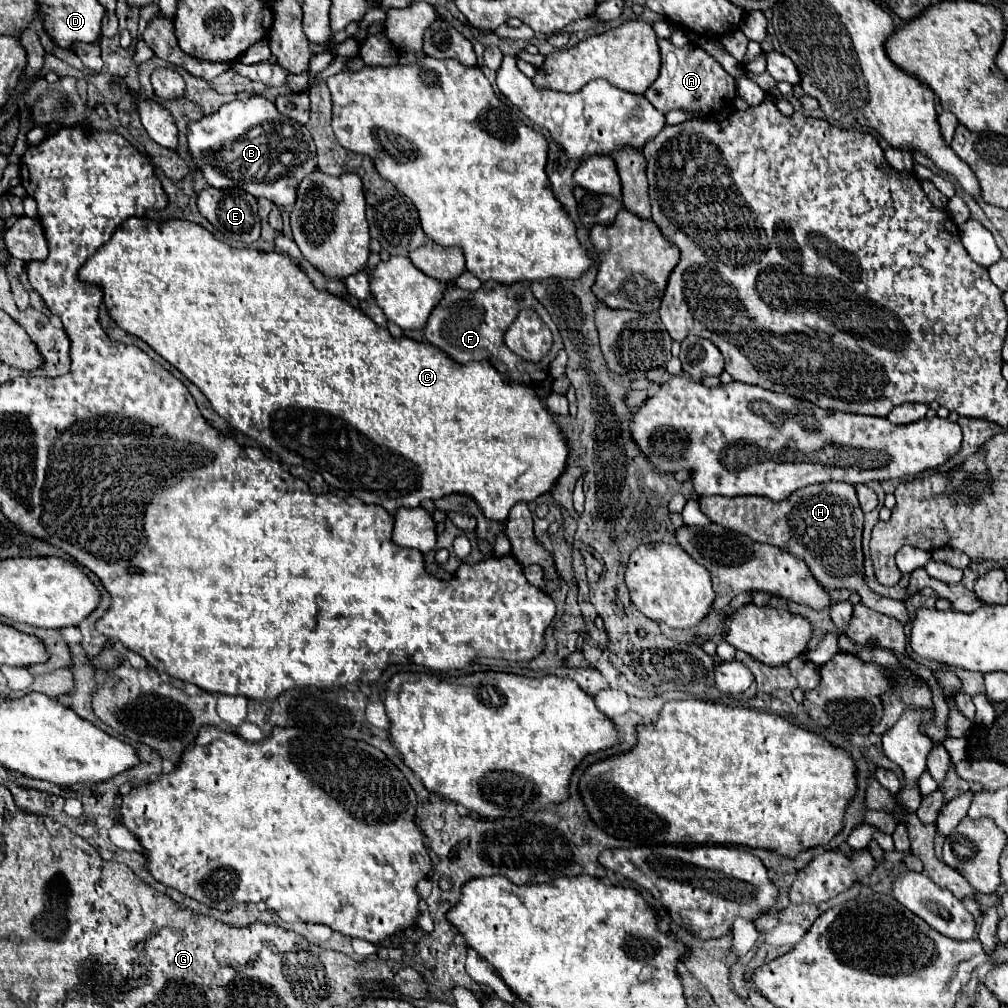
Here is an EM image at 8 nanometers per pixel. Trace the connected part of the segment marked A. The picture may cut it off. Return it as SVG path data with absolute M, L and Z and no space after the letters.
M659 40L661 48L661 72L659 78L647 88L645 96L657 110L687 110L693 114L715 114L733 102L737 96L735 78L723 70L723 66L709 56L701 46L687 44L683 48L673 46L671 40Z

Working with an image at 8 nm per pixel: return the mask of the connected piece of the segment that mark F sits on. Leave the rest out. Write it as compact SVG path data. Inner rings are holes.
M449 282L445 292L443 292L443 298L437 302L433 312L429 314L429 320L423 328L425 338L433 346L437 346L445 354L449 354L453 360L457 360L459 364L467 364L471 360L491 360L491 364L499 372L509 374L513 380L521 380L525 384L539 386L549 376L549 364L557 356L557 352L563 348L563 340L561 340L561 334L559 334L557 326L553 324L549 312L539 304L539 300L533 298L533 304L529 304L529 292L527 290L529 288L525 284L497 286L497 282L483 282L479 290L469 292L469 290L463 290L457 284ZM529 306L533 306L533 310L545 320L545 324L553 332L553 346L541 362L527 362L527 360L519 358L503 342L503 336L505 336L507 328L513 324L513 320L517 318L517 314L523 308L529 308Z

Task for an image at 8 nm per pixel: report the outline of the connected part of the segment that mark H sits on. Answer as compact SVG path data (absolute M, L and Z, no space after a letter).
M845 482L813 484L793 492L787 500L781 502L773 502L765 496L701 496L699 508L705 516L723 528L747 534L755 542L781 546L791 554L801 556L817 582L821 582L821 586L827 590L853 588L861 596L861 604L881 614L893 616L901 624L907 624L909 612L905 610L905 602L877 596L863 582L863 512L859 508L855 486Z

